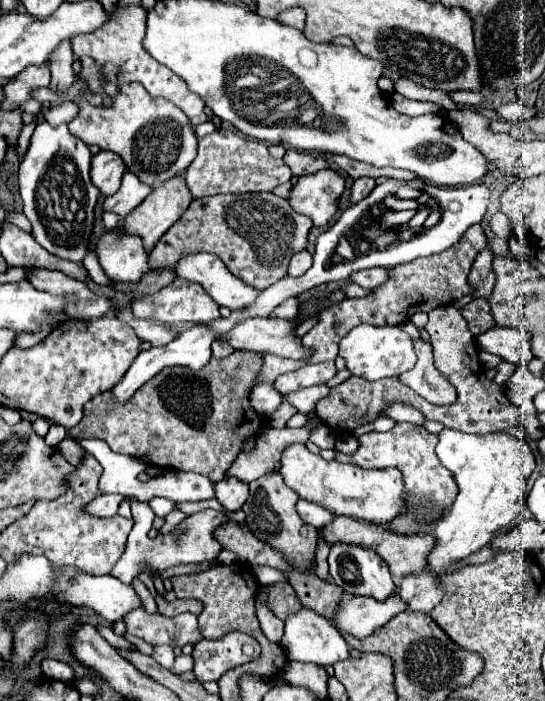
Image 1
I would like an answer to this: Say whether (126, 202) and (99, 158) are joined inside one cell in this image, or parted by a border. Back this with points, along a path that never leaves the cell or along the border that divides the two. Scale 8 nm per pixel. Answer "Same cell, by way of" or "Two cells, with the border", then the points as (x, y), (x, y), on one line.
Two cells, with the border (106, 196), (114, 195), (121, 188), (123, 175), (127, 172)

